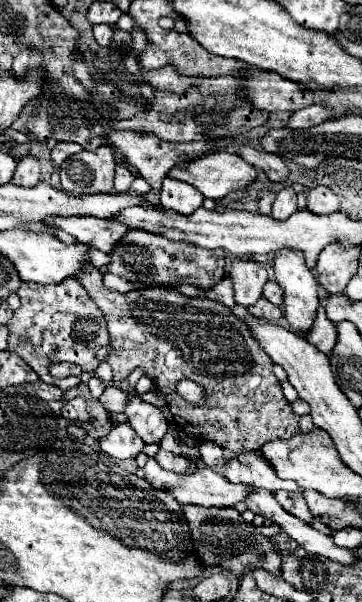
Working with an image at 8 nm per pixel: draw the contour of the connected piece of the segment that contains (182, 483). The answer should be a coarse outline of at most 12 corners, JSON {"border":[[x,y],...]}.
{"border":[[189,459],[185,473],[145,465],[145,481],[179,505],[233,507],[251,485],[235,485]]}

